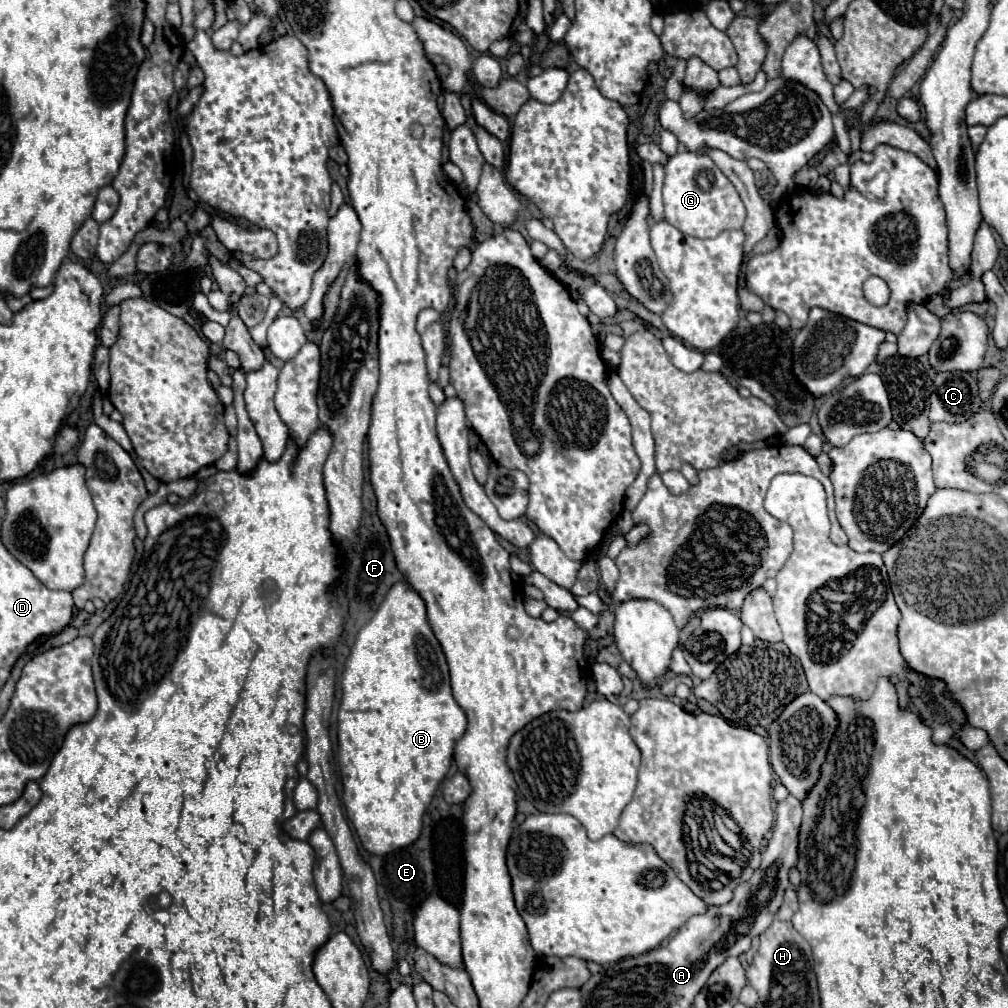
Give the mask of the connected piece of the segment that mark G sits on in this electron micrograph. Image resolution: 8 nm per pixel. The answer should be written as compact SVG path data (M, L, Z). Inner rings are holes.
M679 152L669 158L663 166L663 204L665 220L687 236L695 238L715 238L717 234L733 228L741 228L745 222L745 206L735 190L735 186L725 178L725 174L715 166L707 154Z

